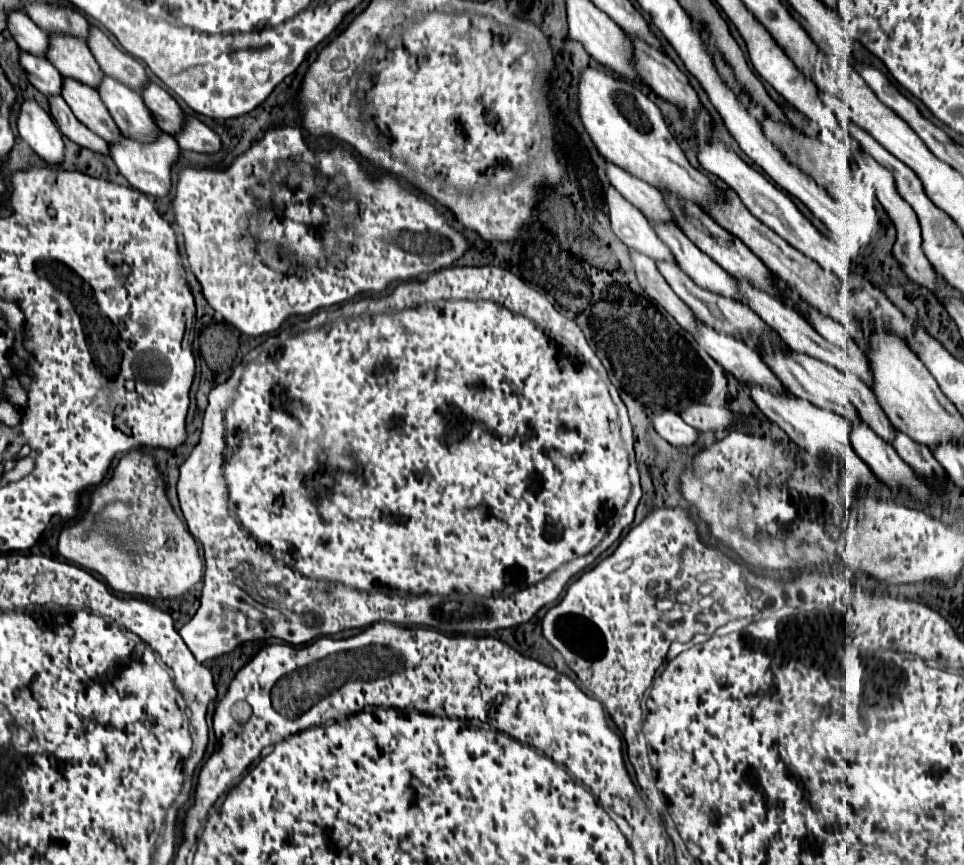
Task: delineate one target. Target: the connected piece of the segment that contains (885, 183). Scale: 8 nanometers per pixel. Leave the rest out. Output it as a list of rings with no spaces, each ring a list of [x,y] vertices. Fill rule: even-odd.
[[[873,162],[871,180],[873,180],[873,188],[875,188],[877,200],[881,202],[881,206],[883,206],[885,212],[889,214],[893,226],[897,228],[897,242],[895,242],[895,246],[893,246],[895,258],[899,260],[901,268],[905,270],[905,274],[907,274],[913,282],[929,288],[929,268],[931,268],[931,264],[929,264],[929,260],[925,258],[925,254],[923,254],[923,250],[921,250],[921,230],[919,230],[919,222],[917,222],[917,216],[915,216],[913,208],[897,194],[893,174],[891,174],[887,168],[879,166],[877,162]]]

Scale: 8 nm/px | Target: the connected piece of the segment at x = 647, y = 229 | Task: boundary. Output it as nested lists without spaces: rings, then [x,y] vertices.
[[[613,186],[607,188],[605,196],[609,206],[611,230],[623,244],[645,252],[653,260],[673,260],[673,254],[669,252],[669,248],[665,248],[665,244],[661,244],[661,240],[657,240],[657,234],[639,208],[625,200]]]

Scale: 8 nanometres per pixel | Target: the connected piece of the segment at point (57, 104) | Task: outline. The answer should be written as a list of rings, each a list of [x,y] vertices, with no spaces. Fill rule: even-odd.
[[[47,96],[47,100],[49,100],[49,108],[51,108],[51,116],[53,116],[55,124],[69,140],[73,140],[75,144],[89,148],[93,152],[107,154],[107,150],[109,150],[107,142],[101,140],[101,136],[97,136],[95,132],[91,132],[85,124],[81,124],[61,96]]]

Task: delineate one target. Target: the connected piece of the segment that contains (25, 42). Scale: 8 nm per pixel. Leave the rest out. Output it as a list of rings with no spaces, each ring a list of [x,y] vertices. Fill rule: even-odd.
[[[11,10],[7,14],[7,28],[21,50],[45,54],[45,32],[25,12]]]

